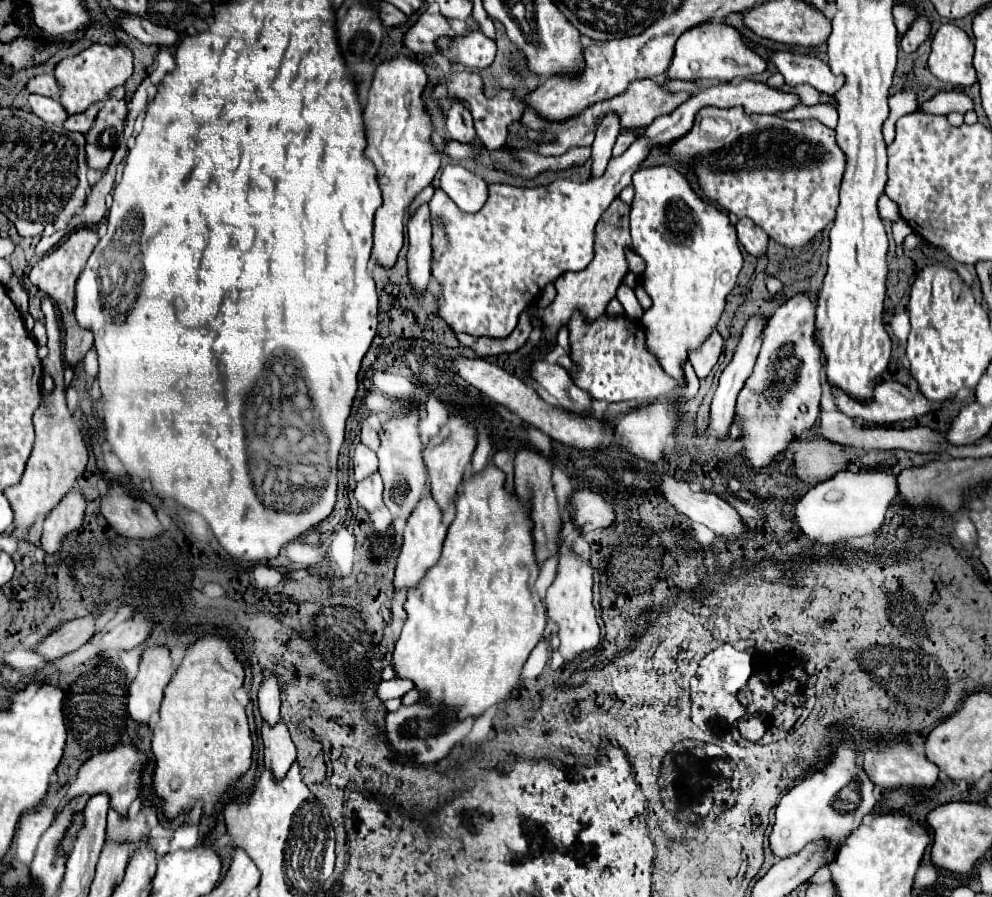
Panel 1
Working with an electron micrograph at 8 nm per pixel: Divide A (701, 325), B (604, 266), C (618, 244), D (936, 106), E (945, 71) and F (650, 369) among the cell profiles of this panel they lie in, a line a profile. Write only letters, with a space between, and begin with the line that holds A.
A
B C
D
E
F

